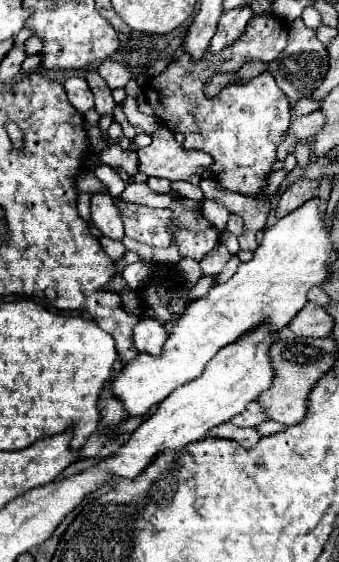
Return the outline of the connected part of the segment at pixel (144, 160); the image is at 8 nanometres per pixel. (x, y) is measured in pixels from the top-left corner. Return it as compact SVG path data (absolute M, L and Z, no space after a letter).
M159 128L147 148L139 148L139 170L147 176L167 178L171 182L185 180L199 184L213 164L213 158L201 150L185 150L171 130Z

